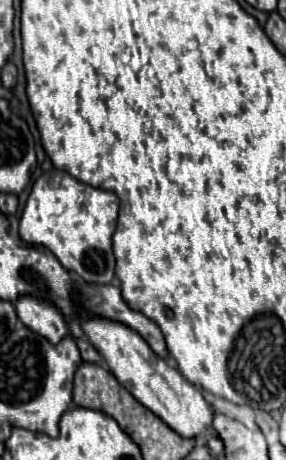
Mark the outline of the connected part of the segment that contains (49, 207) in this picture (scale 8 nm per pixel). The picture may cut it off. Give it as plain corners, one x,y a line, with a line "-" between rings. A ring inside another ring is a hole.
53,169
41,175
29,193
21,215
21,239
31,245
47,247
65,269
89,283
111,283
115,277
115,257
111,251
111,235
117,227
119,199
111,191
95,189

